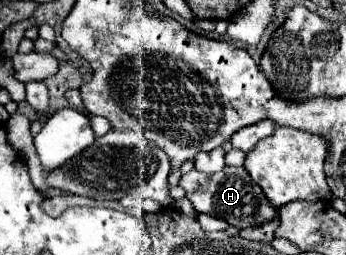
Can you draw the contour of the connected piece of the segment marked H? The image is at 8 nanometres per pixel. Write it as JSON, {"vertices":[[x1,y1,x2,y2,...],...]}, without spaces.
{"vertices":[[224,167,222,171,212,175,192,169,180,177,180,187,186,191,186,197,192,201,196,213,222,217,238,229,254,227,258,223,270,221,276,215,276,209,268,203,262,189,250,179,244,167]]}

